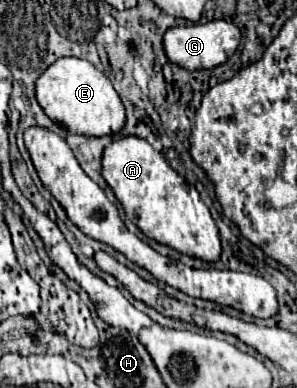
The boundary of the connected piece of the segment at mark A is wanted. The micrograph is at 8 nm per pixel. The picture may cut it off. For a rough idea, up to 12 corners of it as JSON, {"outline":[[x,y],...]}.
{"outline":[[143,138],[111,142],[101,174],[145,236],[219,260],[209,208]]}

